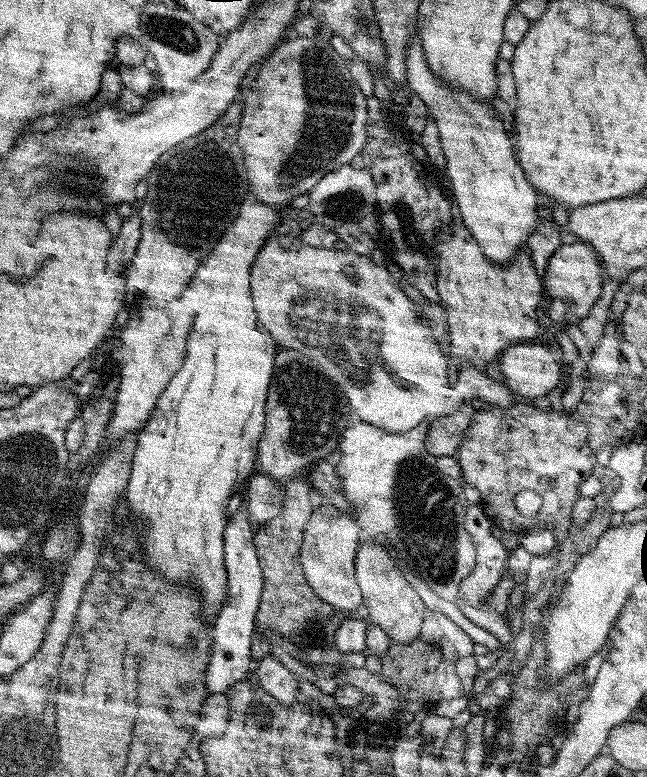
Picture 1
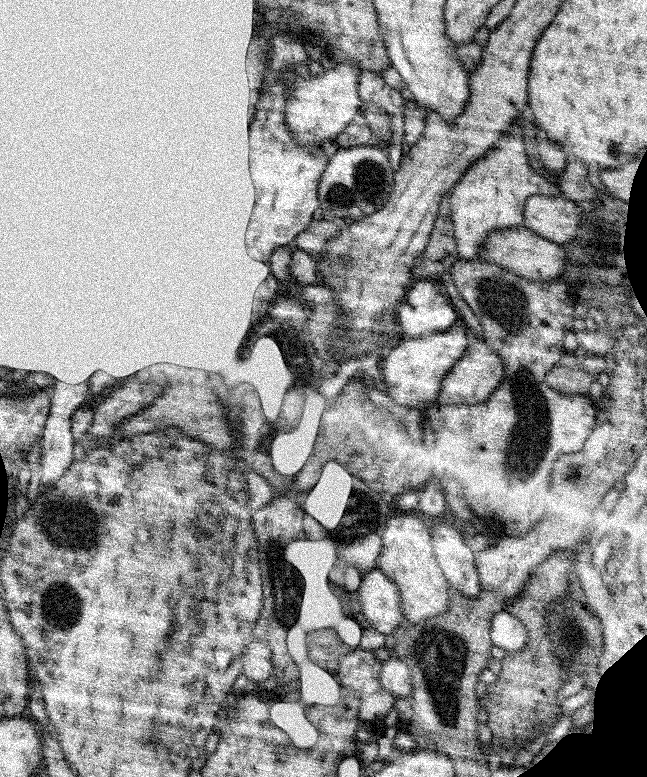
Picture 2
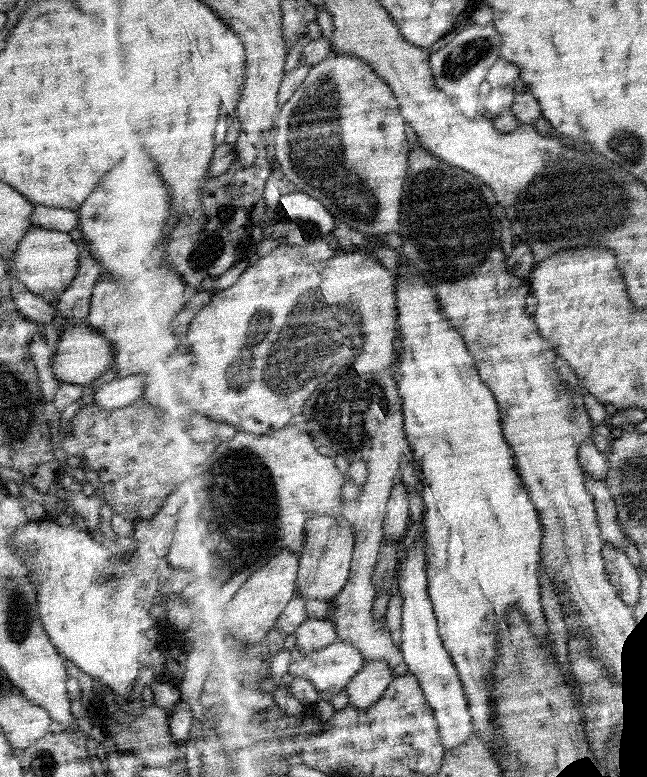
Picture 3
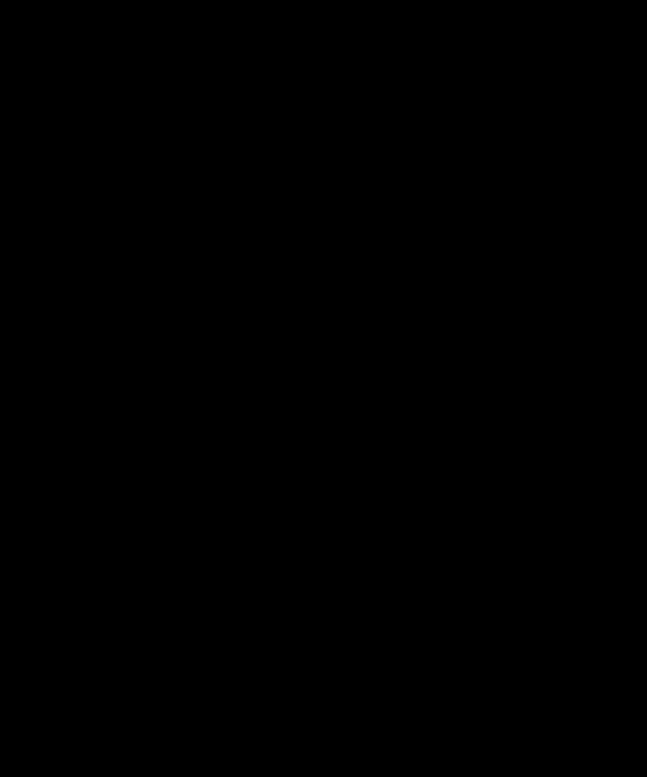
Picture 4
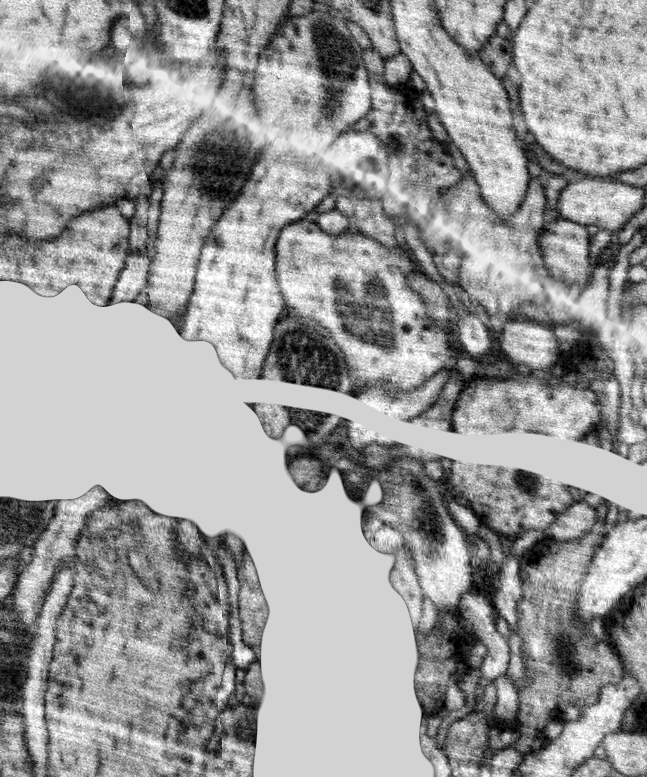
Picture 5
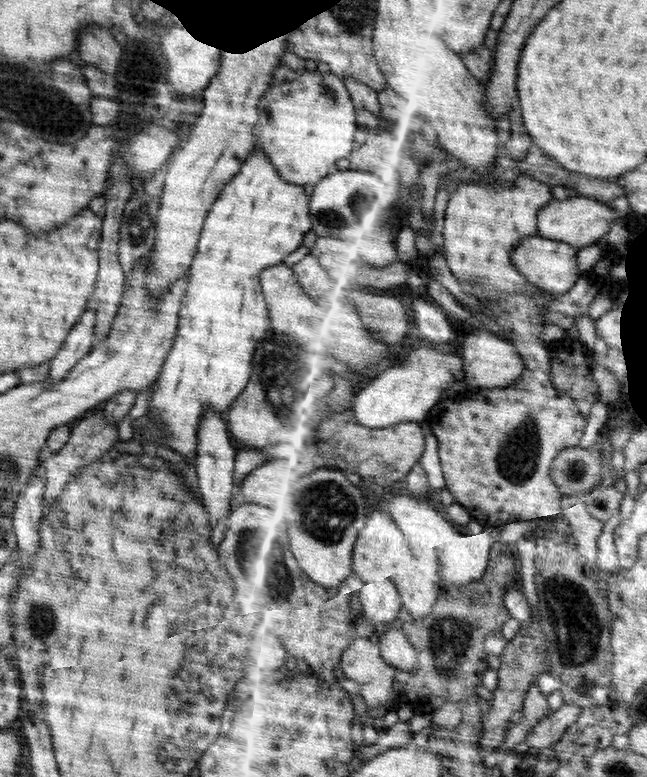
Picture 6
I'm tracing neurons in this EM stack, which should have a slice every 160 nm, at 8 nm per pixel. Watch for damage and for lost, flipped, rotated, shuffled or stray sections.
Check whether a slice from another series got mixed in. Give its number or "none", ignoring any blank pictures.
none

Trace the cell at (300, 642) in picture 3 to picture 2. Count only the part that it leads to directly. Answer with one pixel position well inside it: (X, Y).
(379, 598)

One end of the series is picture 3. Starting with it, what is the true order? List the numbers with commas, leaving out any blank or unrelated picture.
3, 1, 5, 6, 2

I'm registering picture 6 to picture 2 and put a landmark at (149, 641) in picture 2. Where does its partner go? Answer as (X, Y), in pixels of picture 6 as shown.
(127, 651)

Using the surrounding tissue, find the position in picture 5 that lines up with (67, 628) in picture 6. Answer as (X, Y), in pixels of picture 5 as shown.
(87, 639)

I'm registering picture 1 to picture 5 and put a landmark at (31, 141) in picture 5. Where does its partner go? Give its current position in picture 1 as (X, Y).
(10, 139)

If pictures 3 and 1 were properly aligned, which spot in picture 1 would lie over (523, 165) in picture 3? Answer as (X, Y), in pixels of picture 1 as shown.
(119, 145)

